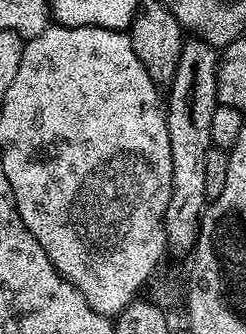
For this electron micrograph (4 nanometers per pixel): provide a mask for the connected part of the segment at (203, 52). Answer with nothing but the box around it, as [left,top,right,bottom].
[165,37,219,254]

